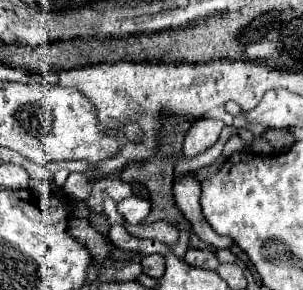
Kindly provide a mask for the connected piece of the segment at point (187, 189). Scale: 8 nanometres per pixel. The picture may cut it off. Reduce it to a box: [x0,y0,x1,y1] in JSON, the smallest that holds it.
[173,173,233,247]

